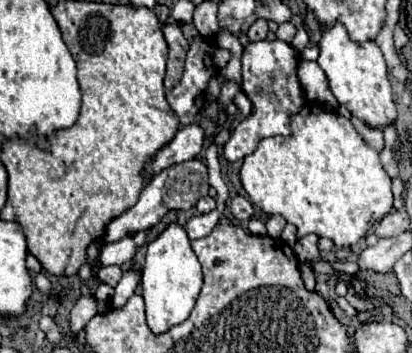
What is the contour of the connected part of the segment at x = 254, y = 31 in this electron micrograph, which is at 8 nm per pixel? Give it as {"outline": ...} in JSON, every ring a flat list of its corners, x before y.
{"outline":[[257,19,251,27,249,27,249,31,247,31,247,39,253,43,253,41,263,41,265,37,267,37,267,33,269,33,269,29,267,29,267,21,265,19]]}

